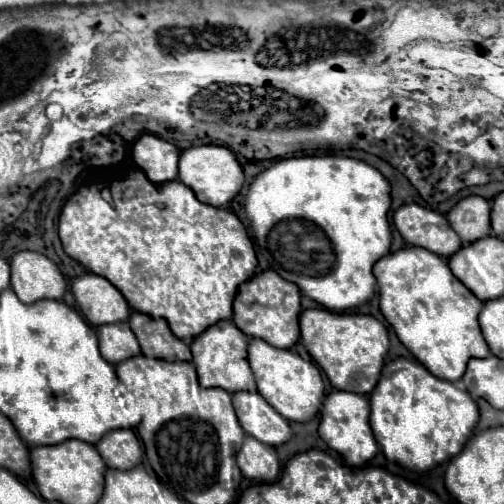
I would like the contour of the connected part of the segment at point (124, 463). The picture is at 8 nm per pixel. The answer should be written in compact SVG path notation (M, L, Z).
M131 429L109 431L95 447L107 463L107 467L127 471L141 465L143 449L137 435Z

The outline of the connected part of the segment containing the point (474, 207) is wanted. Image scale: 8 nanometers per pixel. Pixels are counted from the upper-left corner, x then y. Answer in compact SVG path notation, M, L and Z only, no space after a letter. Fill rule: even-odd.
M477 195L461 199L449 213L447 219L453 231L465 241L473 243L491 233L491 207L489 201Z

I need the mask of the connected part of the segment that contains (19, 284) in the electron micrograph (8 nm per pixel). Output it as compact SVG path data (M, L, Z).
M19 251L11 259L11 289L29 305L39 299L61 299L67 285L51 259L41 253Z

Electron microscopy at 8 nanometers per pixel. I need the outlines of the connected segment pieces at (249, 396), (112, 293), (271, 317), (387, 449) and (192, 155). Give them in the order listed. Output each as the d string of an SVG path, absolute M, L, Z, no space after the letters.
M233 393L233 407L243 431L265 445L277 447L291 439L291 427L259 393Z
M85 273L71 282L71 291L80 313L91 325L99 327L129 321L129 303L107 279L95 273Z
M271 269L243 283L233 301L233 323L247 337L263 339L279 349L291 349L299 341L299 313L301 313L299 287L295 287L295 283L279 279L279 275L275 275L275 271Z
M405 357L389 361L383 367L369 403L371 429L382 453L409 471L427 471L455 457L479 421L479 409L465 391L437 379L421 363Z
M199 145L199 147L185 149L181 153L181 157L179 157L179 179L189 189L193 189L193 193L197 195L199 201L203 201L207 205L221 207L225 203L229 203L241 191L244 183L244 173L241 164L227 147Z

